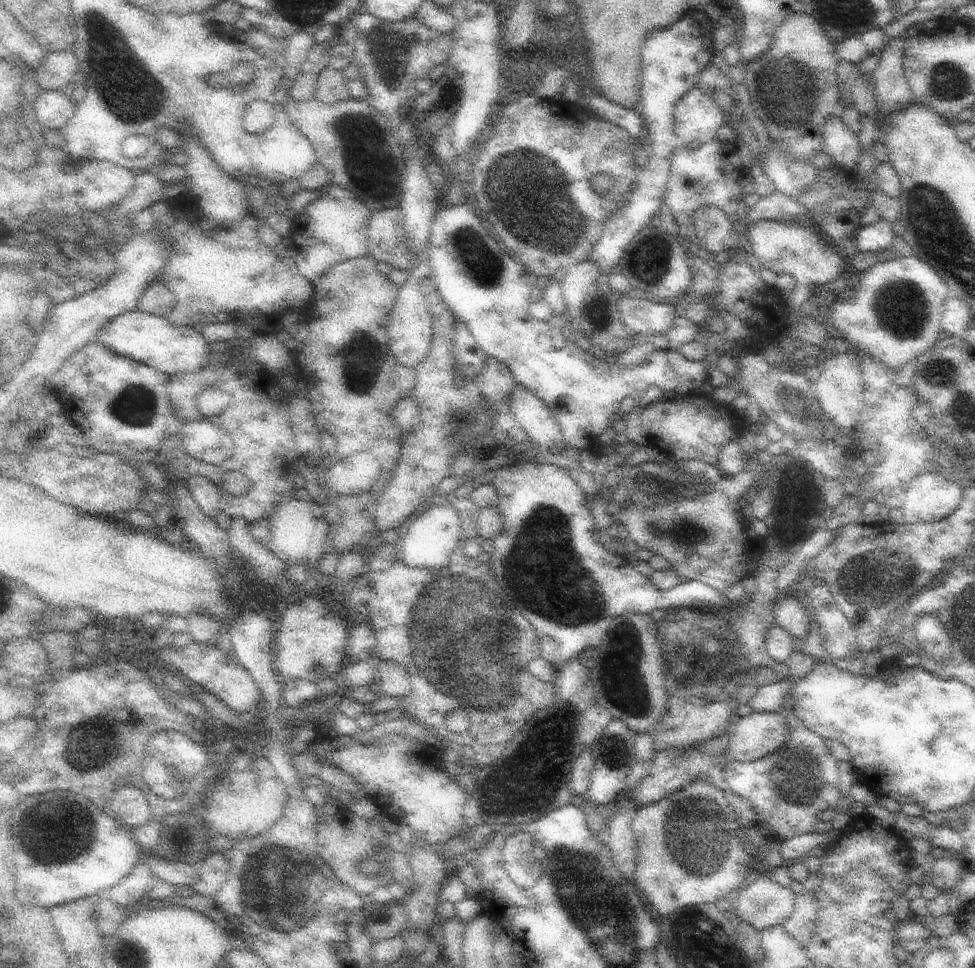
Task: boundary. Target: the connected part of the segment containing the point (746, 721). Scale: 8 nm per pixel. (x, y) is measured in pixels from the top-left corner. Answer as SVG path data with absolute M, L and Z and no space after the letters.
M753 711L738 721L731 727L732 731L728 733L728 744L726 744L726 755L728 762L754 762L764 758L767 754L776 752L782 744L793 740L795 736L795 726L786 722L786 718L779 712L769 713Z

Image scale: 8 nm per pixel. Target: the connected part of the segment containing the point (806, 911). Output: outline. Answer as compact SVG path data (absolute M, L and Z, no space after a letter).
M805 888L804 892L800 892L795 899L794 910L783 927L792 938L808 949L816 924L816 902L814 902L813 888Z

